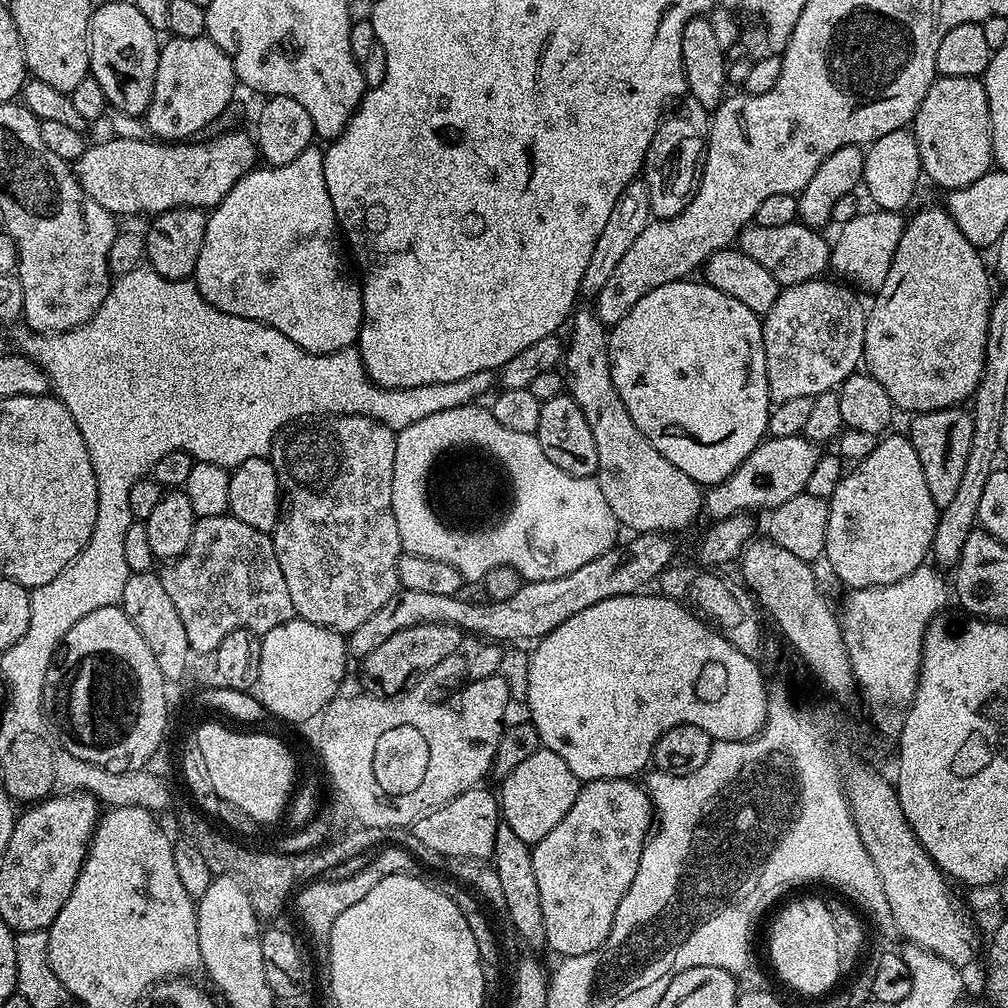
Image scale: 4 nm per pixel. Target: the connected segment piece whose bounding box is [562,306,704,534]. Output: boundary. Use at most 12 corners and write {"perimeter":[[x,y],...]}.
{"perimeter":[[575,309],[567,395],[594,479],[629,533],[684,532],[701,485],[634,426],[608,361],[609,329]]}

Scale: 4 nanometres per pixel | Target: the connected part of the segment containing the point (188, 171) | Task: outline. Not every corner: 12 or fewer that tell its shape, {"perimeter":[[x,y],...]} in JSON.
{"perimeter":[[244,132],[121,136],[74,162],[117,218],[211,210],[258,164]]}

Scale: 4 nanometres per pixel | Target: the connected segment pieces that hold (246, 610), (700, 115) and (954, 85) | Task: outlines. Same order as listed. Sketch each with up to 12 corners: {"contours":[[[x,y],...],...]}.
{"contours":[[[199,517],[158,575],[193,653],[296,616],[271,535]],[[709,109],[661,119],[642,179],[657,220],[686,210],[708,150]],[[940,76],[914,135],[923,175],[965,188],[993,167],[983,79]]]}

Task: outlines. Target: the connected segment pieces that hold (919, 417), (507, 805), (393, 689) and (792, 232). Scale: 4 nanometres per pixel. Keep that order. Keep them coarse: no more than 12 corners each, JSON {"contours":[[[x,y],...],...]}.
{"contours":[[[971,411],[917,412],[906,435],[937,509],[962,483]],[[543,746],[498,788],[503,823],[529,846],[582,787]],[[460,629],[398,630],[359,665],[363,691],[397,696],[442,658]],[[753,223],[738,247],[781,286],[829,271],[817,229]]]}

